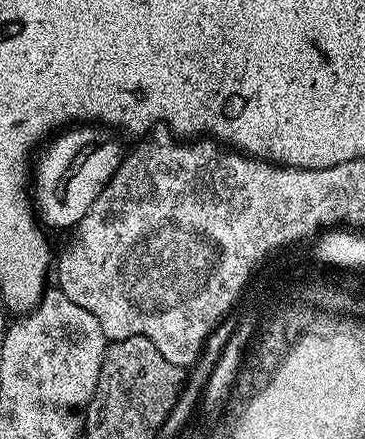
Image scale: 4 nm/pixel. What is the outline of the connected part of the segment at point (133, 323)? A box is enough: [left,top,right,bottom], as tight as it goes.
[56,127,335,367]

